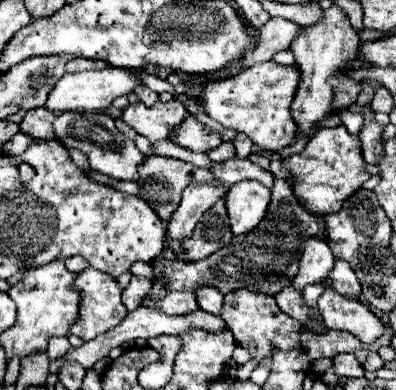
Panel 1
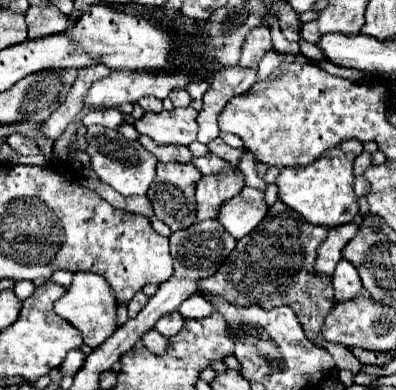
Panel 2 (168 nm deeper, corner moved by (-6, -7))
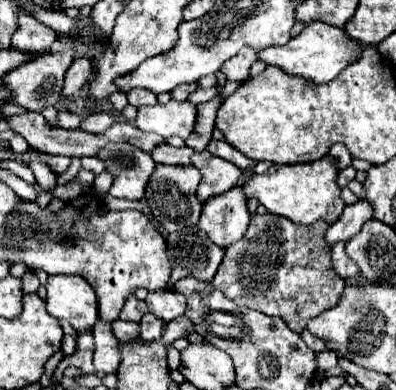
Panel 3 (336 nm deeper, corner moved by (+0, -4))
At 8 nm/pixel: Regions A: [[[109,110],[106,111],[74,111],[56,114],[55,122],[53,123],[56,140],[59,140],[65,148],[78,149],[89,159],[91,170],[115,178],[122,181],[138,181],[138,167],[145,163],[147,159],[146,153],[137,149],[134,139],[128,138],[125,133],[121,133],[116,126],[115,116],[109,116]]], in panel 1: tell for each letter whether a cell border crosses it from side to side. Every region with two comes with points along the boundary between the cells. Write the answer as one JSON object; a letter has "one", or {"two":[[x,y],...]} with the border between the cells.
{"A":"one"}

